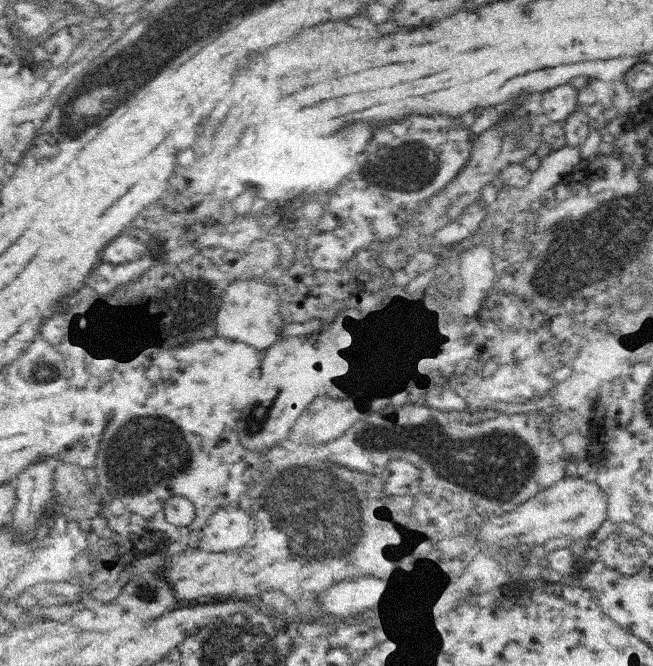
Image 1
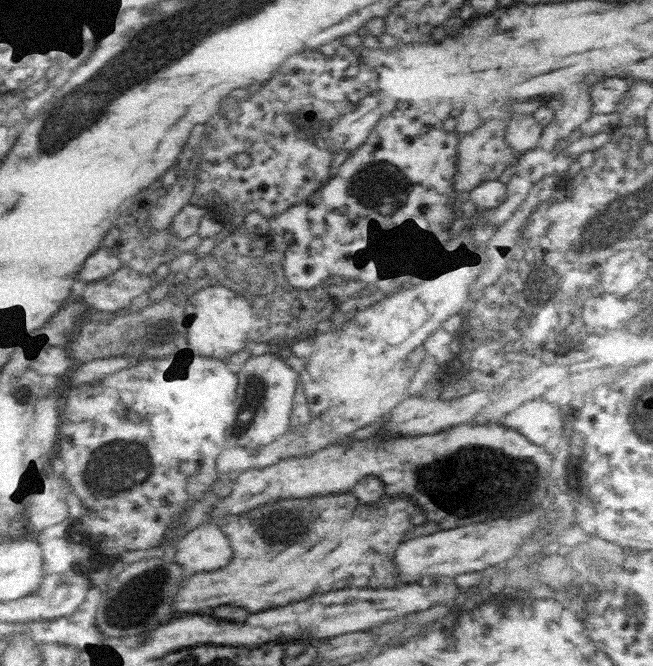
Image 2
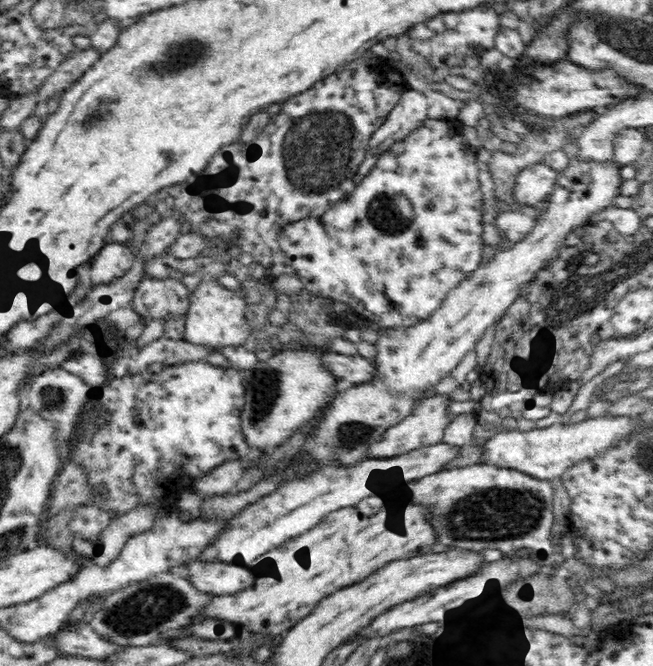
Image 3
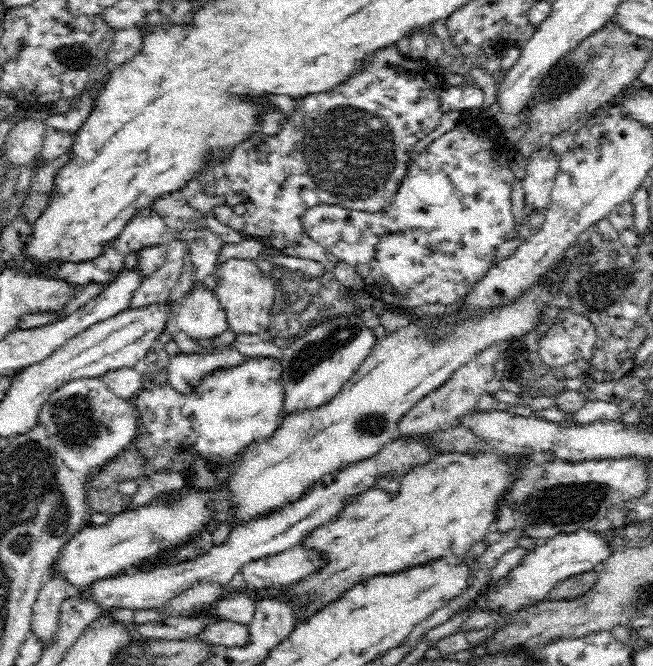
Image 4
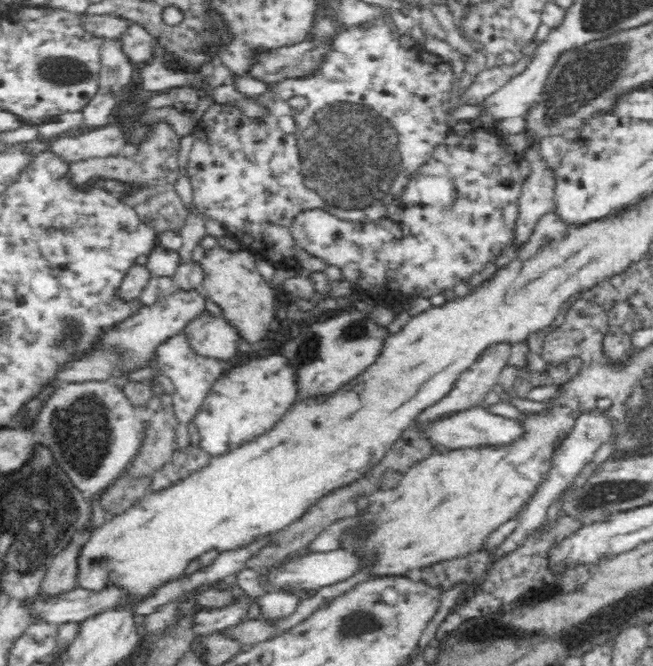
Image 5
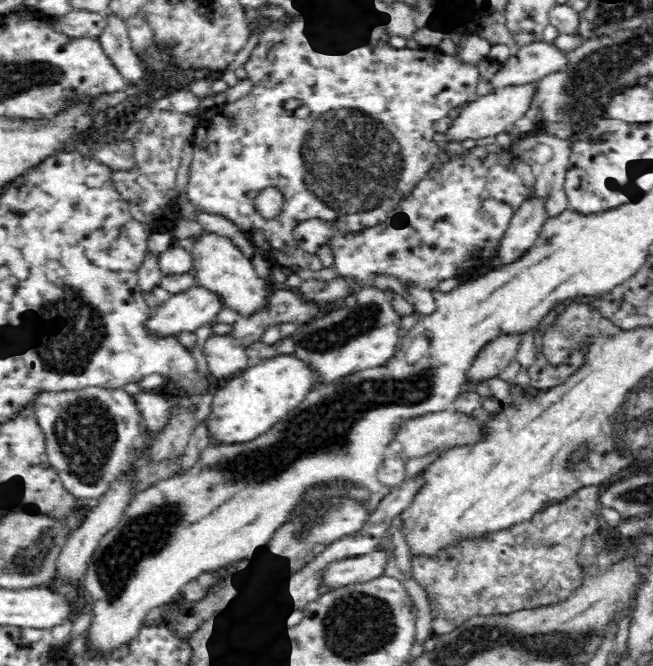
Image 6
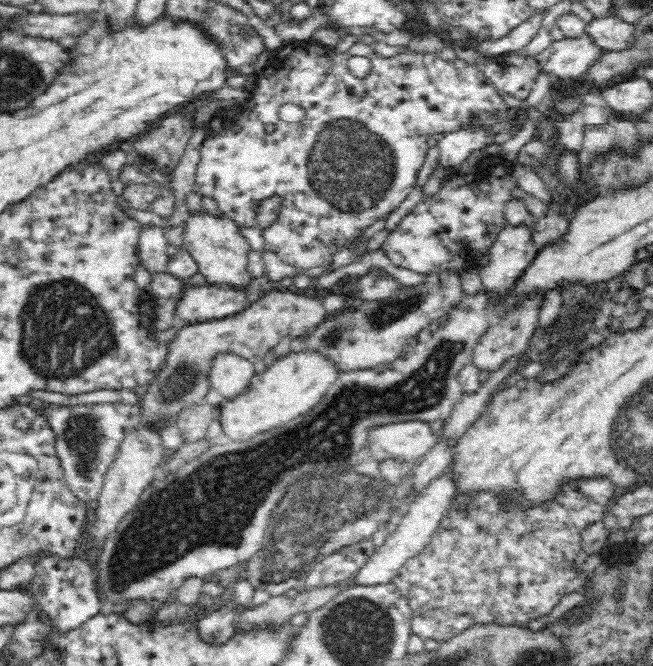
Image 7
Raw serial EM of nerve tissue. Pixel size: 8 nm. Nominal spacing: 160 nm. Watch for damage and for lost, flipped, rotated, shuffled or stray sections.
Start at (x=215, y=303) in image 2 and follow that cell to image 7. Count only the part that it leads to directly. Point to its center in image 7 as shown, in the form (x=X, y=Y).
(x=221, y=254)

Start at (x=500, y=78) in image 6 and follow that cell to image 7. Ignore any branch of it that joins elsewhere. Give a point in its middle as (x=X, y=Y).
(x=566, y=58)

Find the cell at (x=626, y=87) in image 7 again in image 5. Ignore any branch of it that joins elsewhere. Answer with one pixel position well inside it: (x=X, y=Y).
(x=640, y=105)

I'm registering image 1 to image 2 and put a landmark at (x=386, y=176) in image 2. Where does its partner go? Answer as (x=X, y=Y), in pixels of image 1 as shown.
(x=408, y=161)

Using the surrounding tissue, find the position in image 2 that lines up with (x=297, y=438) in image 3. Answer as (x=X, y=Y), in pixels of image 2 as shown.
(x=289, y=421)

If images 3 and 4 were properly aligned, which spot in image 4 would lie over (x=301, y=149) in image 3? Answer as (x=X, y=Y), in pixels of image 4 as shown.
(x=330, y=145)

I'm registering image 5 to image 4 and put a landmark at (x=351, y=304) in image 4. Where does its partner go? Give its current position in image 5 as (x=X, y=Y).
(x=348, y=309)

